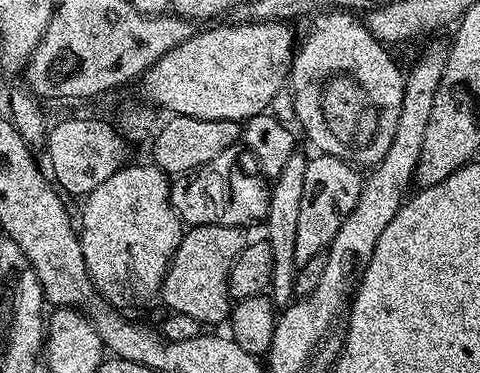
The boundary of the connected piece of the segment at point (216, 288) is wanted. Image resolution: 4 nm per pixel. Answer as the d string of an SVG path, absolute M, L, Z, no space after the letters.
M192 225L184 232L171 265L167 268L161 290L161 301L168 305L166 308L170 312L190 315L203 327L219 327L215 325L221 324L222 321L224 324L230 318L233 298L229 291L229 271L249 240L248 234L243 233L246 232L237 225Z

